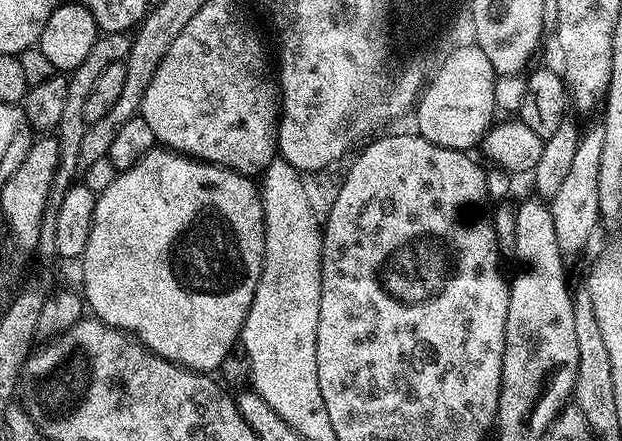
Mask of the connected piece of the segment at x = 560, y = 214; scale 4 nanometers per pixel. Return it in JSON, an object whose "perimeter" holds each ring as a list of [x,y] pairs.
{"perimeter":[[[594,123],[590,130],[581,134],[576,155],[570,164],[568,176],[556,195],[549,198],[552,227],[555,228],[556,243],[563,255],[578,253],[586,245],[586,240],[594,233],[600,218],[600,147],[604,147],[604,131],[601,124]]]}

